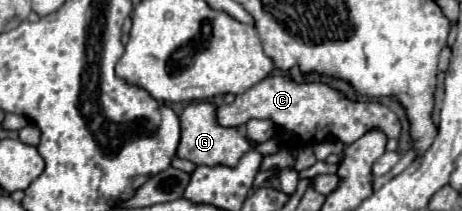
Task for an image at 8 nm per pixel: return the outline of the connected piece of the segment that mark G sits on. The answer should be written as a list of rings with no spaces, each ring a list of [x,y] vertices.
[[[211,103],[187,105],[179,119],[181,119],[181,141],[179,141],[179,147],[177,147],[177,157],[189,159],[195,165],[235,167],[239,163],[239,159],[249,149],[257,149],[263,155],[277,153],[282,149],[281,143],[276,139],[271,139],[253,147],[239,129],[225,129],[225,127],[217,125],[217,121],[215,121],[215,105],[211,105]]]

